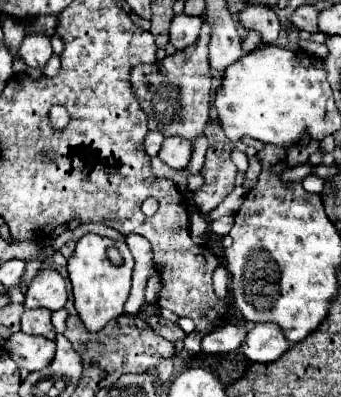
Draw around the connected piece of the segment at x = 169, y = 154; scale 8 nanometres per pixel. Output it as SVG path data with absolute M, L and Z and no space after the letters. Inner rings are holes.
M166 138L160 152L158 152L158 158L168 164L170 168L174 170L182 170L188 166L190 162L190 154L192 154L192 142L184 140L184 138Z

